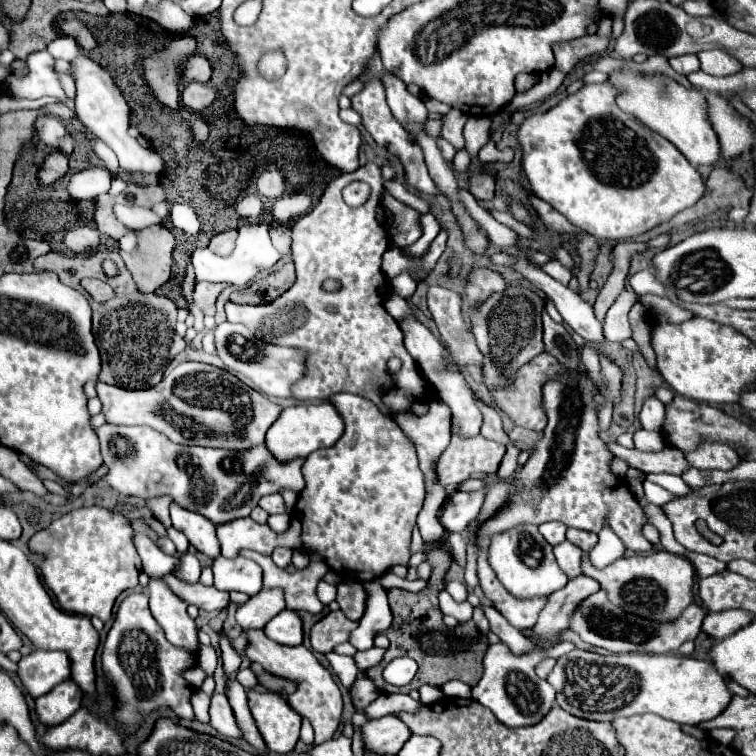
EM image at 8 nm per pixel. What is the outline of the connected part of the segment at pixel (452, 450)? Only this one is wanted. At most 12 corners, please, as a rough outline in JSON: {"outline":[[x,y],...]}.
{"outline":[[453,431],[435,461],[447,487],[475,473],[497,473],[505,447]]}

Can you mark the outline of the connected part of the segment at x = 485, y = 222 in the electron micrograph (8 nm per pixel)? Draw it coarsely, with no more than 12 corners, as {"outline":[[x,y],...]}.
{"outline":[[467,191],[459,201],[495,245],[519,245],[517,233],[495,221]]}

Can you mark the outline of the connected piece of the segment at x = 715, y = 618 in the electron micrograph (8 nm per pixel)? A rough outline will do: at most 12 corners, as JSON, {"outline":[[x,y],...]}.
{"outline":[[745,609],[709,613],[701,629],[713,641],[753,623]]}

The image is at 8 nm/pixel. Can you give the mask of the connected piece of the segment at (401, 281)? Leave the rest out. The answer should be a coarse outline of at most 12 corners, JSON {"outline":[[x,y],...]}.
{"outline":[[407,273],[389,279],[391,293],[411,301],[417,283]]}

